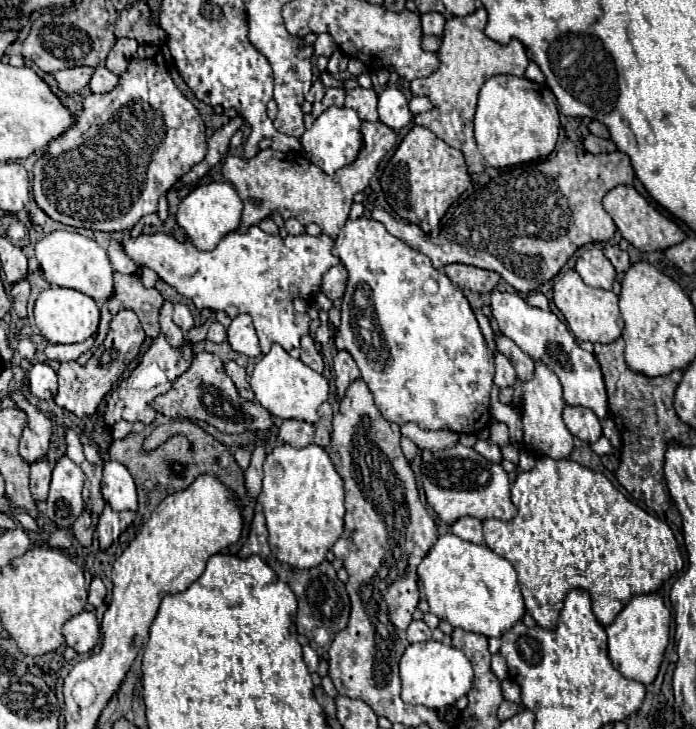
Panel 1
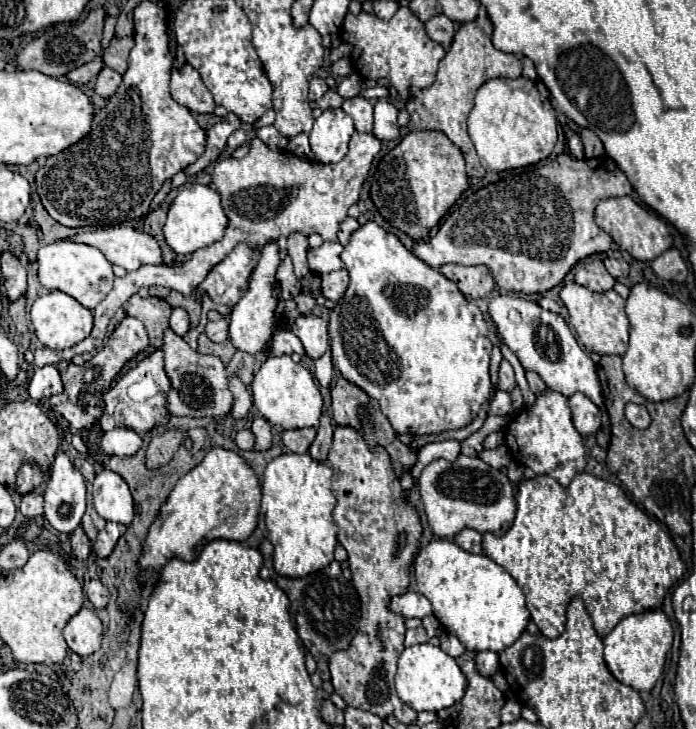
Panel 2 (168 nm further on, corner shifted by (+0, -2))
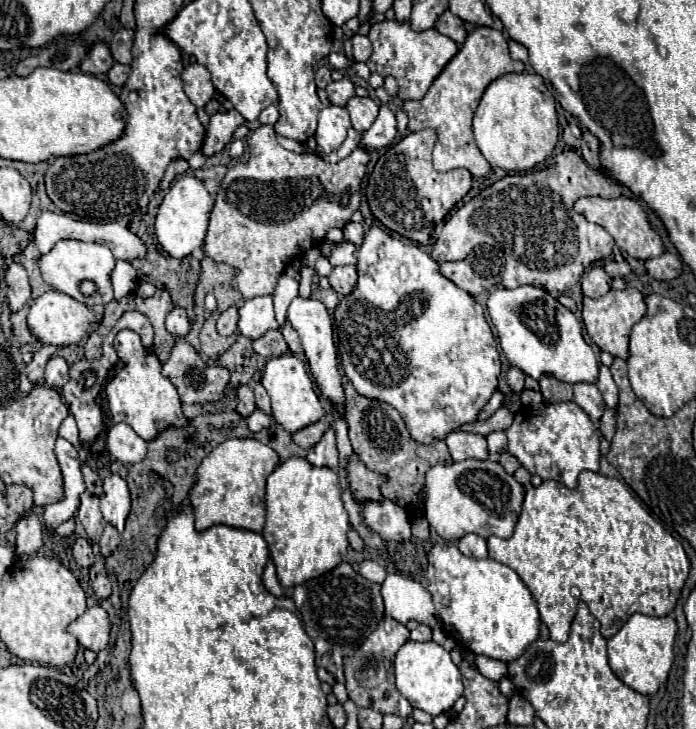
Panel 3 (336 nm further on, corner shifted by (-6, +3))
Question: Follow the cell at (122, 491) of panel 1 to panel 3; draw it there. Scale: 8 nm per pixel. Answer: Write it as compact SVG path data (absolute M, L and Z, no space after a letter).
M110 475L104 479L100 509L110 525L114 525L118 531L124 529L124 521L130 513L130 491L128 483L120 475Z

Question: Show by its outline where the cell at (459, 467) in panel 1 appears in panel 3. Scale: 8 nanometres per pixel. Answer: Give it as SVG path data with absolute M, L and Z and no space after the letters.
M464 459L464 461L454 461L452 465L434 465L426 473L426 519L430 527L436 529L436 533L446 539L446 541L458 541L466 533L478 533L484 537L496 535L508 539L514 531L514 525L518 521L520 509L524 501L524 487L504 471L500 463L492 463L488 459Z

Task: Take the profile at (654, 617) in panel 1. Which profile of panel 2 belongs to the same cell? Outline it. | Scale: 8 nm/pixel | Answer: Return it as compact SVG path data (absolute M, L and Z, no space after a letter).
M662 610L632 614L620 620L616 628L604 638L604 662L618 682L638 692L642 690L650 692L664 672L664 662L670 646L672 646L672 626Z

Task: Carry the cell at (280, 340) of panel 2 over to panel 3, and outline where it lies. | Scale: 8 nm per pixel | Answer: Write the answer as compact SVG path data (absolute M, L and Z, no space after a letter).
M268 331L268 333L264 333L260 339L256 339L252 343L252 347L254 347L254 351L258 355L262 355L266 359L280 357L280 355L288 353L288 345L286 345L286 341L284 341L284 337L282 337L280 331Z

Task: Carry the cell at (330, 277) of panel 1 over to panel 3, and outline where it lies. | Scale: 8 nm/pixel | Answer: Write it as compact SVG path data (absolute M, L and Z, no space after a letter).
M344 265L344 267L334 267L330 273L330 285L338 295L348 295L354 285L356 285L356 267L354 265Z

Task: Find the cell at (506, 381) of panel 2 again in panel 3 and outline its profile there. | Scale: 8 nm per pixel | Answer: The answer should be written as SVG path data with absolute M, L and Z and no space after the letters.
M510 365L508 373L506 373L506 383L510 385L510 389L514 393L522 393L522 389L524 389L524 373L518 367Z

